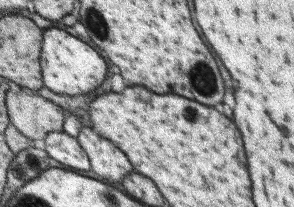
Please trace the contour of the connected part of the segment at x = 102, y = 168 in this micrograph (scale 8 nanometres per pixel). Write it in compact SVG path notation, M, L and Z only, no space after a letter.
M81 127L77 136L82 148L90 156L92 171L110 182L122 182L134 166L126 158L126 154L114 146L110 140L98 134L92 127Z

